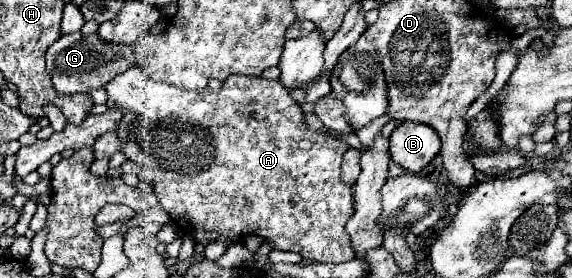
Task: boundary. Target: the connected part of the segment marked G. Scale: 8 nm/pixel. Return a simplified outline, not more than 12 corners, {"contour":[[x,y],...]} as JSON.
{"contour":[[61,36],[46,70],[61,96],[101,88],[137,62],[131,46]]}

